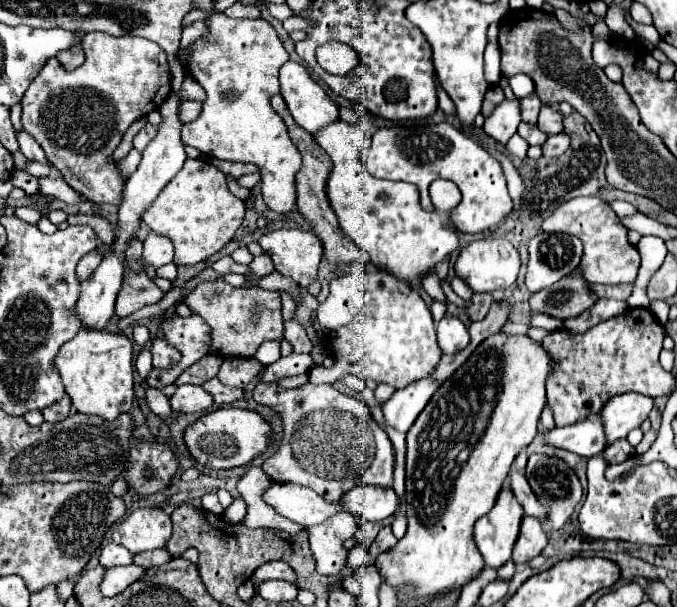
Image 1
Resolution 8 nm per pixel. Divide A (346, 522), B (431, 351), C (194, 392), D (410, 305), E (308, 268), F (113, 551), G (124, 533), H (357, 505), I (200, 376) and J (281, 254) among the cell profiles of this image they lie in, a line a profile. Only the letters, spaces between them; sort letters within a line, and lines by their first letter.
A
B D
C
E J
F
G
H
I

